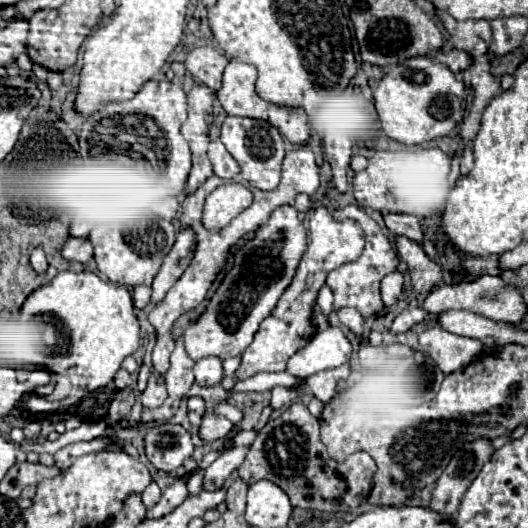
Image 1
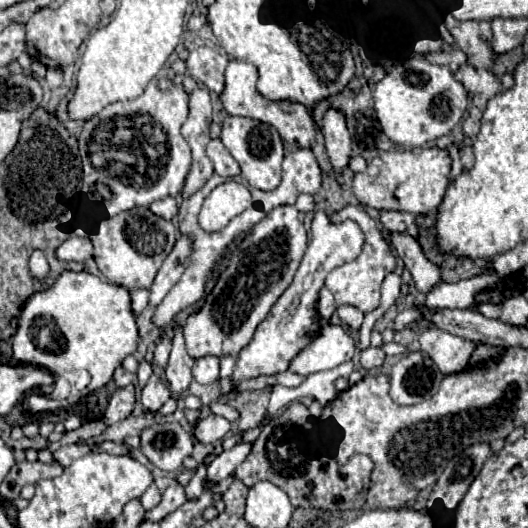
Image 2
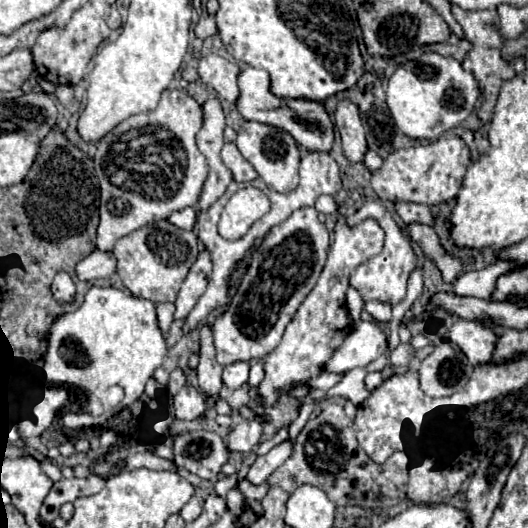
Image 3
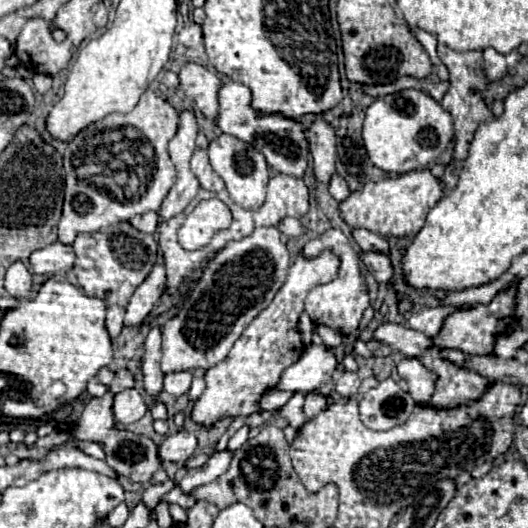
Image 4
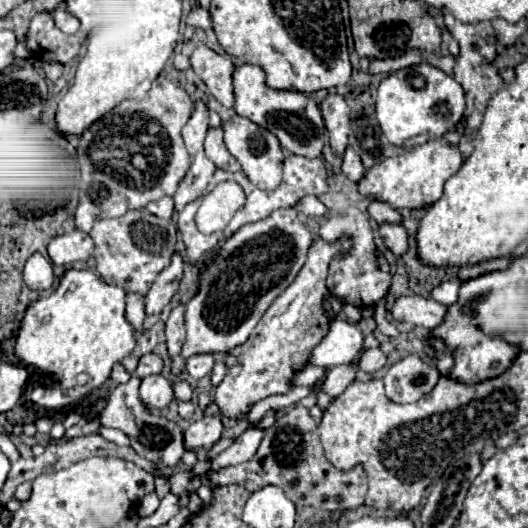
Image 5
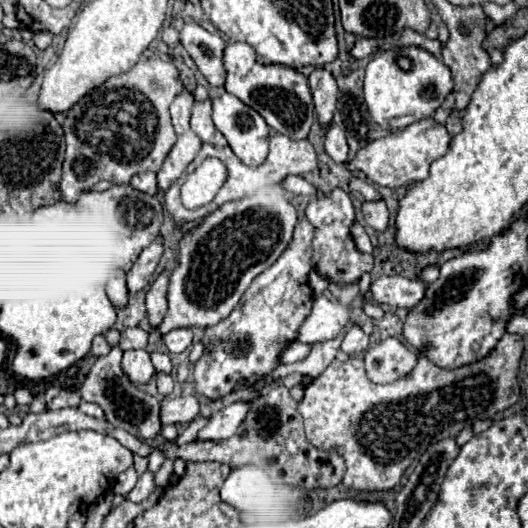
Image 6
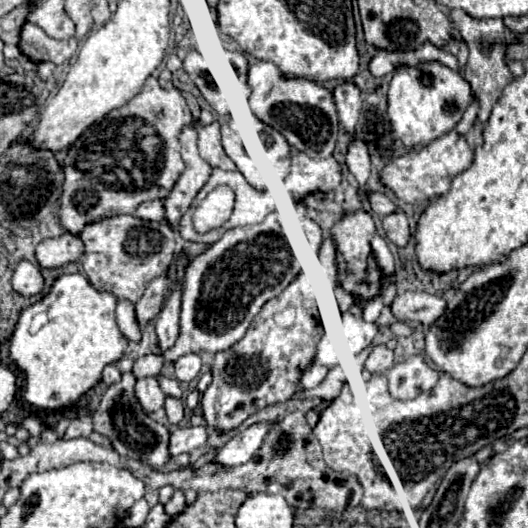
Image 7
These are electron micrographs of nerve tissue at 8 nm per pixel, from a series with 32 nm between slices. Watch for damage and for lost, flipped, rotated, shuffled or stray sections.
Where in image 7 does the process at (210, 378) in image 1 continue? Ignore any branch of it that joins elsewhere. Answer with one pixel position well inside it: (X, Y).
(188, 368)

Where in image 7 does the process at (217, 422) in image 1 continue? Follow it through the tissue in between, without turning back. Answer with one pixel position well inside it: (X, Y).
(184, 440)

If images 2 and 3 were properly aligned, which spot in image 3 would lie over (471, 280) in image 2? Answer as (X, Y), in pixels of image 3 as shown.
(496, 268)

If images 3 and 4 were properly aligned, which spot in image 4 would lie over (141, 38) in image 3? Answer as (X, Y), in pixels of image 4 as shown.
(125, 38)

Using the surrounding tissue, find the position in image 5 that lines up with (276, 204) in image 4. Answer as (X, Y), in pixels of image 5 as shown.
(292, 183)

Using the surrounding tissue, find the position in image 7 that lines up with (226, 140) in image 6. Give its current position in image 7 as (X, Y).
(235, 165)

